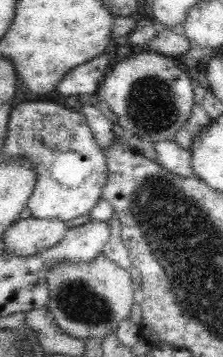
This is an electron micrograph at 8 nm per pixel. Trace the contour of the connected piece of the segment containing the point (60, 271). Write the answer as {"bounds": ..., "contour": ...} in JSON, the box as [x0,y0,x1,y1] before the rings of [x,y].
{"bounds":[46,253,137,341],"contour":[[[102,253],[87,263],[61,261],[47,271],[50,299],[46,308],[70,337],[103,341],[111,333],[116,334],[125,319],[130,319],[137,288],[129,272]]]}

